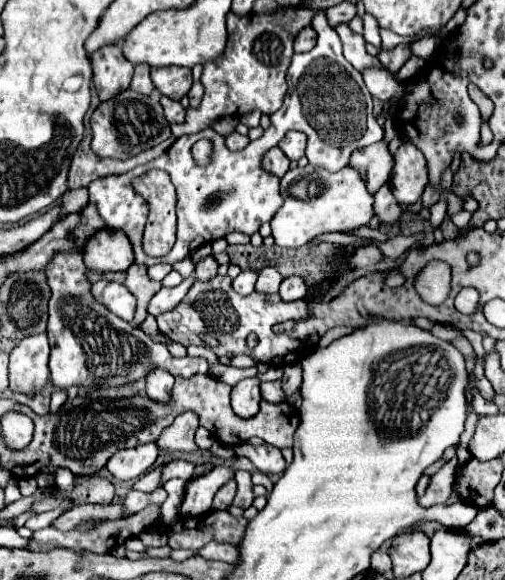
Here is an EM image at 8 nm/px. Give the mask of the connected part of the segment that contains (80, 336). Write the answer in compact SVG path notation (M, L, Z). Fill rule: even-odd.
M88 204L80 212L80 224L72 230L74 250L58 252L48 266L42 270L46 274L50 286L50 320L48 320L48 340L50 340L50 372L56 388L78 386L122 386L132 380L140 380L154 366L162 366L170 370L174 376L194 376L206 374L210 370L208 360L204 358L174 358L164 344L154 342L148 334L144 334L138 326L120 320L108 308L98 304L90 292L88 268L84 264L82 252L86 240L92 238L98 230L104 230L104 222L92 204ZM76 310L80 310L76 314Z

